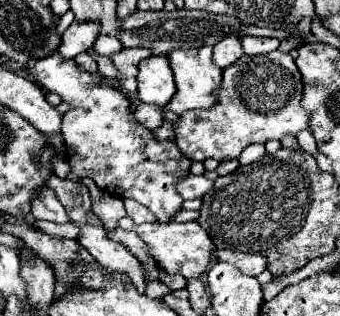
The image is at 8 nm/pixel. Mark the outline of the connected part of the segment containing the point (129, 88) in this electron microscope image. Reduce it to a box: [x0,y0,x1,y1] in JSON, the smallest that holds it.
[111,48,151,94]

